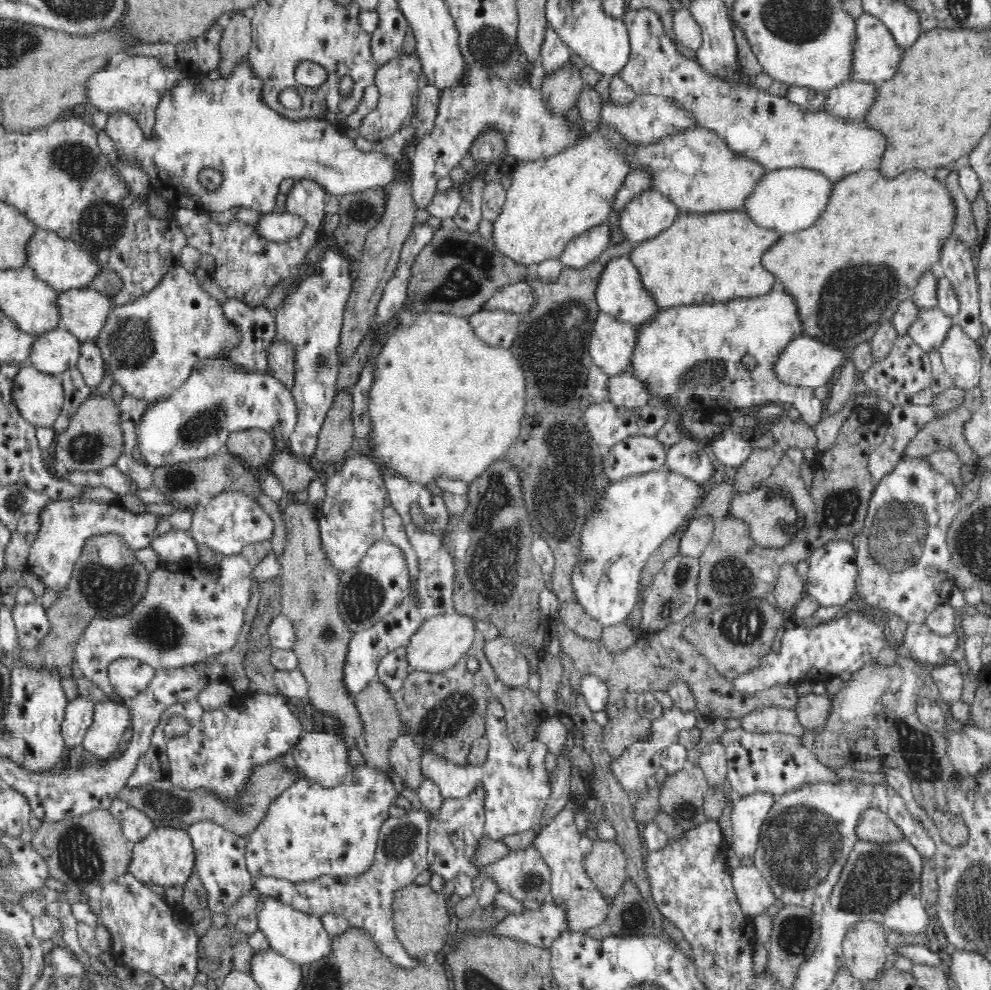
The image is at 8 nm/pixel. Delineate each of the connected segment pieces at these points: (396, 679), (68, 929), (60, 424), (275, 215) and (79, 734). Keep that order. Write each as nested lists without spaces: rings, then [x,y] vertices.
[[[402,646],[396,652],[390,652],[390,655],[382,658],[378,664],[375,680],[390,696],[402,688],[404,680],[408,676],[408,665],[406,665],[406,658],[404,658],[404,650],[406,647]]]
[[[54,899],[45,905],[43,912],[50,917],[58,918],[64,931],[63,939],[67,948],[70,949],[70,952],[74,952],[75,956],[82,957],[82,961],[86,961],[86,965],[90,965],[92,960],[86,954],[83,954],[79,945],[78,922],[72,914],[71,904],[67,901],[61,902]]]
[[[77,368],[74,370],[66,370],[66,372],[60,373],[59,377],[65,400],[60,414],[53,422],[52,427],[56,435],[60,435],[70,428],[70,420],[72,420],[74,411],[84,399],[88,398],[88,394],[90,394],[90,390],[86,388],[84,379],[81,377]]]
[[[272,212],[258,216],[256,224],[252,227],[252,235],[266,243],[280,245],[296,238],[302,232],[303,222],[298,217],[287,213]]]
[[[80,696],[69,702],[66,721],[63,725],[64,740],[68,749],[83,742],[86,733],[93,726],[96,704],[90,696]]]

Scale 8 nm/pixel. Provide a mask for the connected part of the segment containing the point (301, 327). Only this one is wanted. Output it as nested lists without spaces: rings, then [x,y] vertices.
[[[331,242],[324,250],[324,258],[317,262],[317,268],[318,274],[296,284],[287,294],[288,298],[275,311],[275,338],[284,337],[298,347],[296,382],[291,388],[297,406],[297,421],[284,443],[297,458],[315,456],[322,426],[333,406],[338,374],[333,350],[338,342],[342,314],[351,287],[350,263],[334,250]]]

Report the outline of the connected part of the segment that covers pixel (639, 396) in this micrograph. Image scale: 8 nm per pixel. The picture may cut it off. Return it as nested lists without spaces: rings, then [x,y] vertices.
[[[632,373],[611,377],[608,396],[609,400],[619,405],[633,409],[646,407],[652,398],[650,381]]]

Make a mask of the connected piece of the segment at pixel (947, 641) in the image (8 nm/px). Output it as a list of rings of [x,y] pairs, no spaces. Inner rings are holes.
[[[910,624],[905,634],[905,646],[910,651],[910,656],[923,664],[942,666],[952,663],[952,652],[957,647],[957,636],[938,636],[928,630],[923,624]]]

